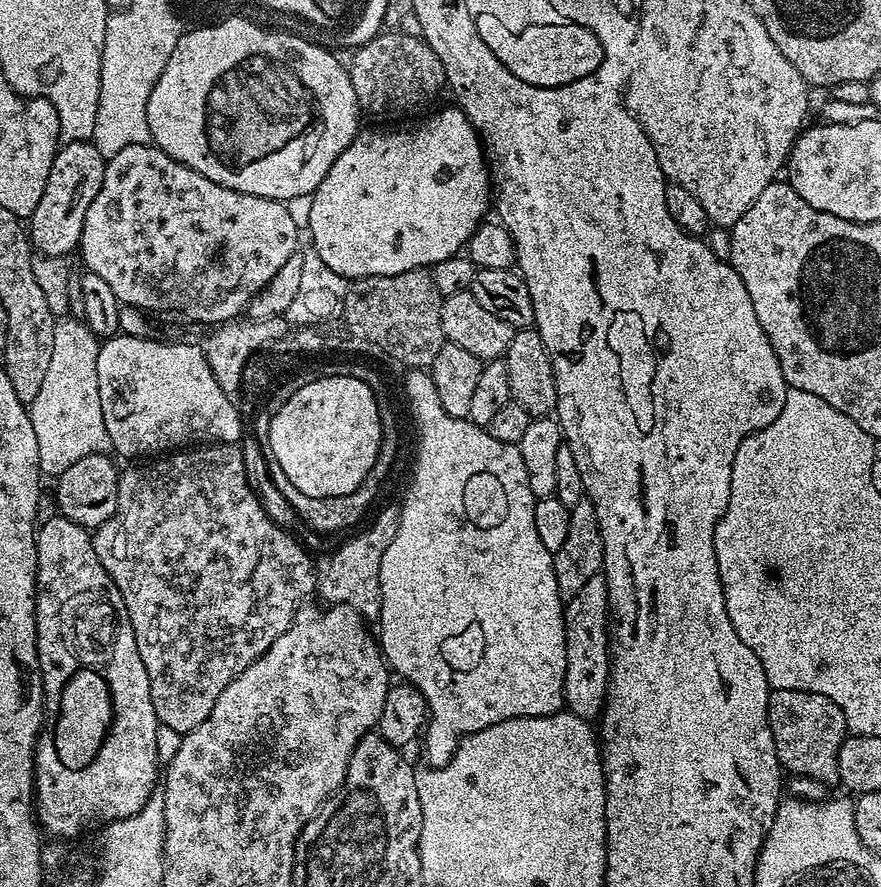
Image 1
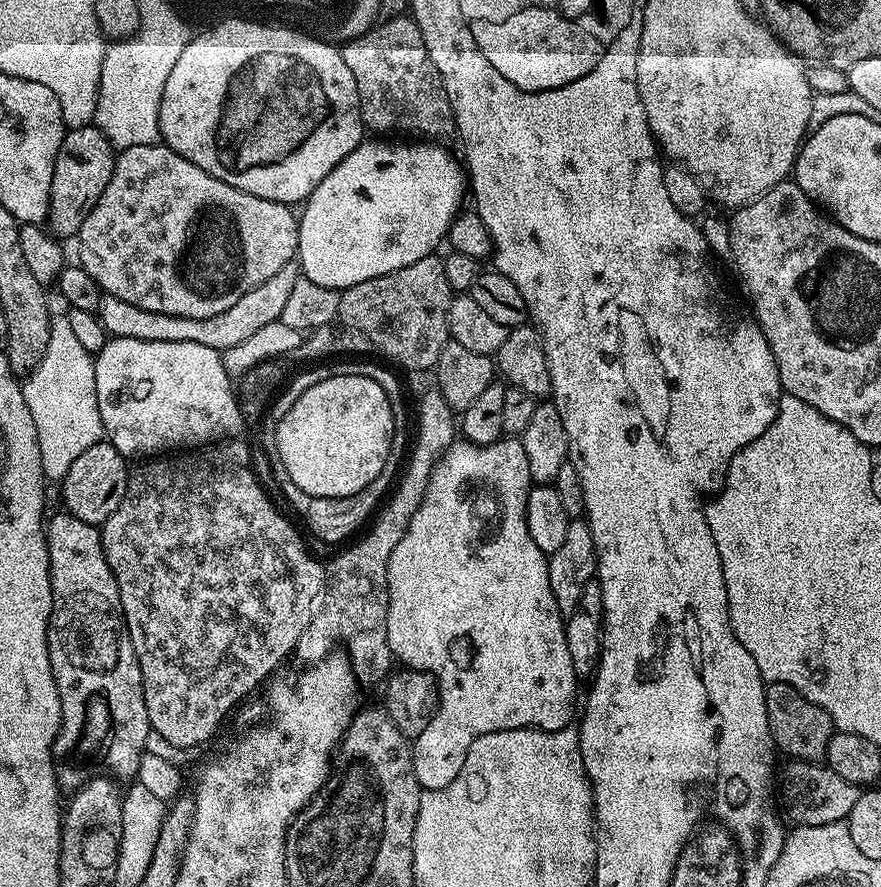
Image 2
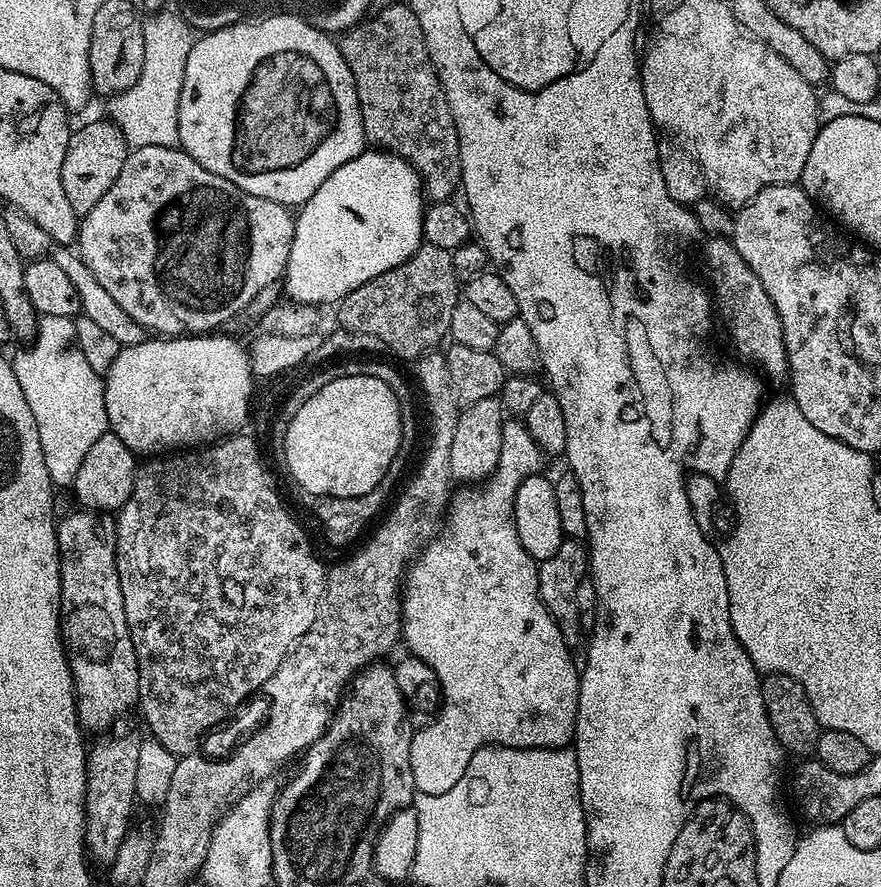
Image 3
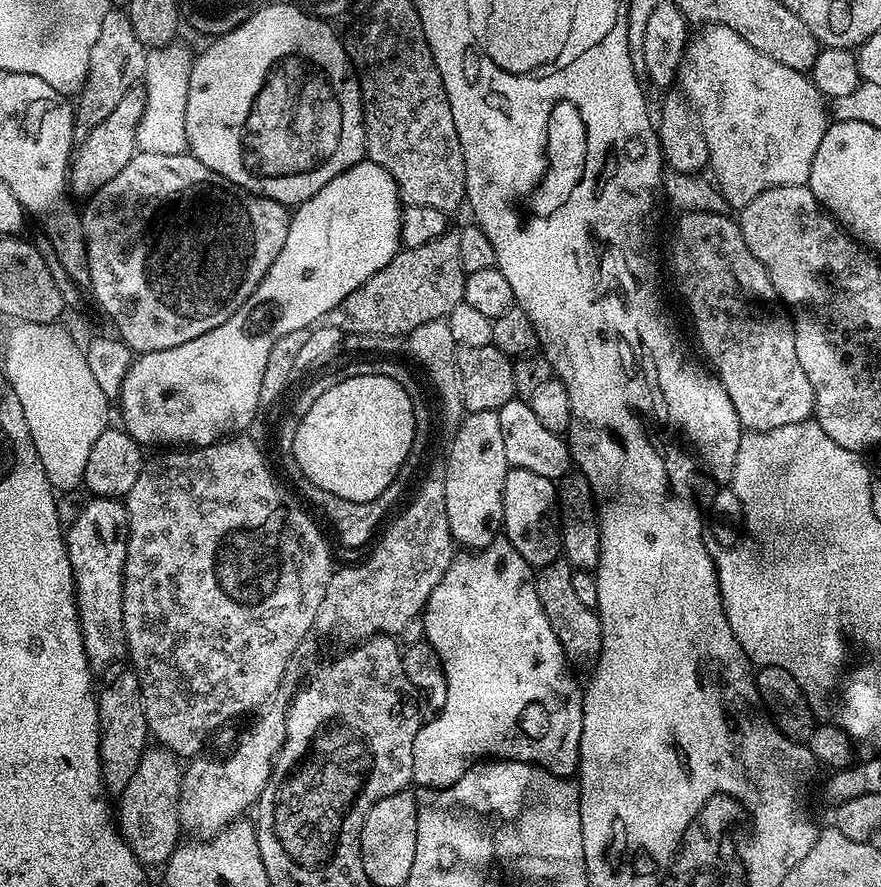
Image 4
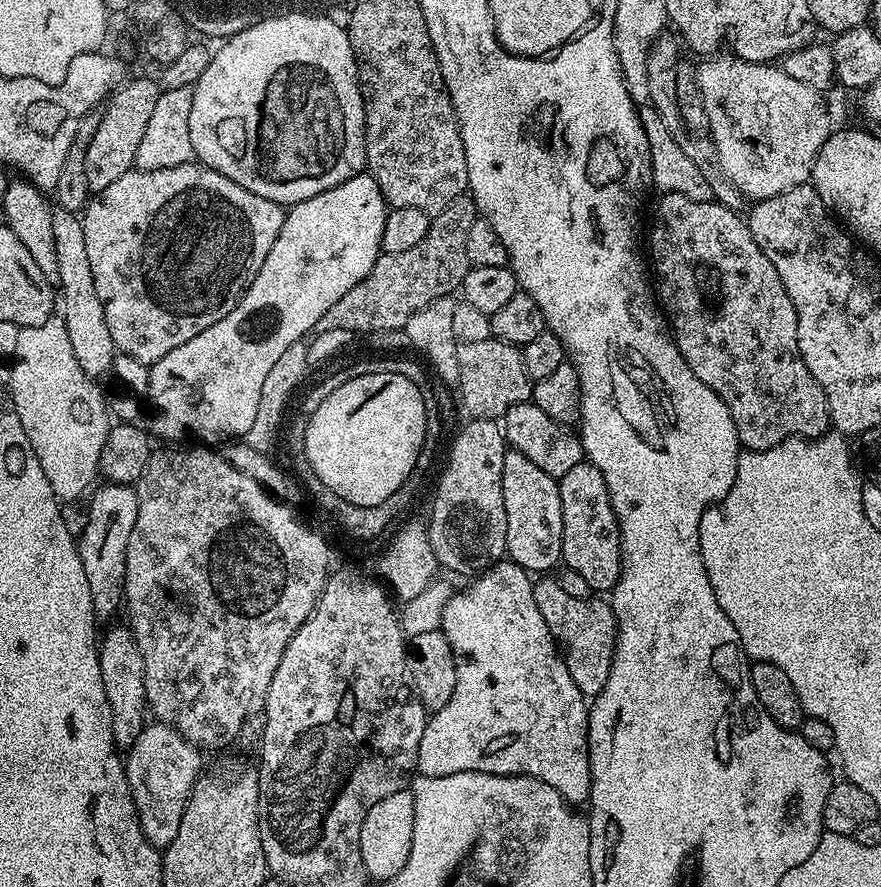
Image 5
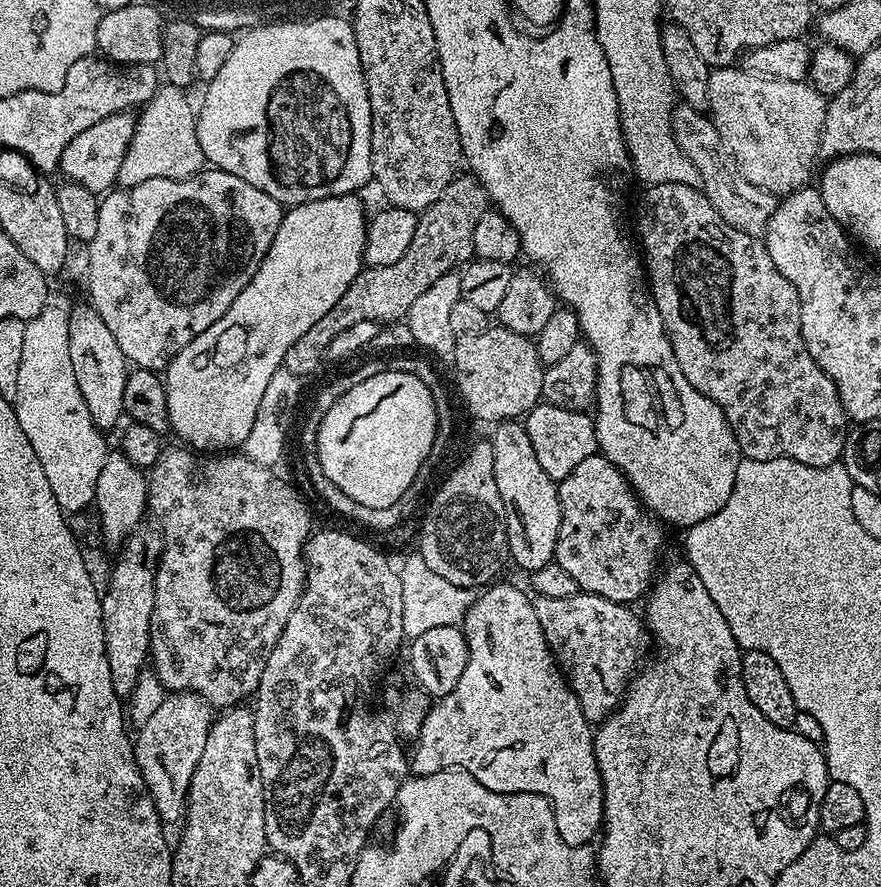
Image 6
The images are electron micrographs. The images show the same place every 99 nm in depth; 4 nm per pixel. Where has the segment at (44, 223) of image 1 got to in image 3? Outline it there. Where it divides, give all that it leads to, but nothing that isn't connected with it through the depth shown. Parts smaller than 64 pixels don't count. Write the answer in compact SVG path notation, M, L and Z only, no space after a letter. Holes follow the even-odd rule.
M111 119L92 120L89 124L84 124L80 129L73 131L68 138L66 146L66 158L62 158L62 190L66 190L66 198L70 201L70 210L76 212L77 217L83 218L98 206L98 201L102 199L102 194L114 186L114 178L122 174L122 166L126 162L130 151L126 138L122 138L122 130L113 124Z

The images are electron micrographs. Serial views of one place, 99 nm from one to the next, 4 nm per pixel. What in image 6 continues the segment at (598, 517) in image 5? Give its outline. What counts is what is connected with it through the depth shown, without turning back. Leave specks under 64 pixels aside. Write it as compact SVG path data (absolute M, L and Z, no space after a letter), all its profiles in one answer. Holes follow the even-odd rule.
M597 454L585 458L572 473L566 474L566 478L559 481L558 487L560 490L560 525L558 526L558 542L556 543L554 562L558 566L562 566L562 570L566 570L566 574L570 574L570 578L574 578L577 589L581 592L589 592L598 598L610 598L610 602L618 602L629 606L635 605L634 602L639 596L640 599L647 597L654 583L654 577L658 572L656 563L660 560L660 547L664 544L663 538L660 537L662 524L640 503L636 492L628 485L628 479L624 477L624 473L618 470L618 466L614 466L614 462L610 462L604 456Z

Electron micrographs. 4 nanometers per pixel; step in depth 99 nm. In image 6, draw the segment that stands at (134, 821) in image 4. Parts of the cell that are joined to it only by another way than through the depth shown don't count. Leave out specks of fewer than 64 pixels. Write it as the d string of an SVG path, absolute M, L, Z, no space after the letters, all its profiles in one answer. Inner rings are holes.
M174 692L165 695L162 706L158 706L158 710L154 710L154 714L150 714L150 718L146 718L146 722L139 725L137 732L140 733L135 733L134 747L138 770L146 782L148 793L152 796L161 820L165 822L179 821L183 817L188 802L190 778L198 766L198 758L202 758L202 750L206 746L206 734L212 728L213 719L212 705L207 704L201 696L193 692Z

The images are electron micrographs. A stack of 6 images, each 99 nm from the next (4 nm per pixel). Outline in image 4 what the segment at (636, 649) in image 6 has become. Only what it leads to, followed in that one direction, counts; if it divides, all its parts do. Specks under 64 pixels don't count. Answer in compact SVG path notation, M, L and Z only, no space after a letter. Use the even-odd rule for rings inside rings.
M563 558L550 562L545 568L536 572L536 589L538 602L542 602L542 610L546 610L546 618L550 618L550 626L554 626L554 634L558 634L558 642L562 642L562 650L566 654L569 665L577 669L578 667L587 669L595 665L600 656L602 626L595 608L586 607L578 598L578 594L574 594L573 571L572 565Z

